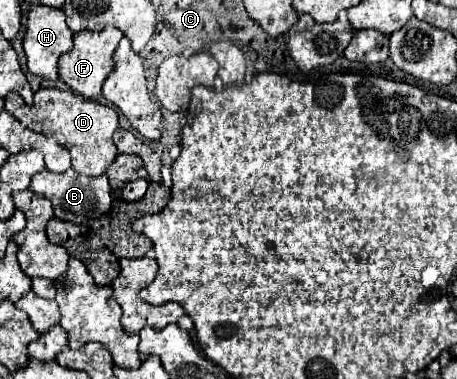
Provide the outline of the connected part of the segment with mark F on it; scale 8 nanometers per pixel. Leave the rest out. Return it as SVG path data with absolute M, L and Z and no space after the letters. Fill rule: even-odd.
M106 26L104 30L100 32L92 32L92 30L84 30L84 32L78 32L74 34L74 48L66 54L62 54L60 58L60 66L58 66L58 72L60 72L60 80L64 84L68 84L72 90L78 90L82 96L86 98L98 98L100 92L102 92L102 84L106 80L106 76L112 72L112 54L118 46L118 42L122 40L122 32L118 28L112 28L112 26Z

